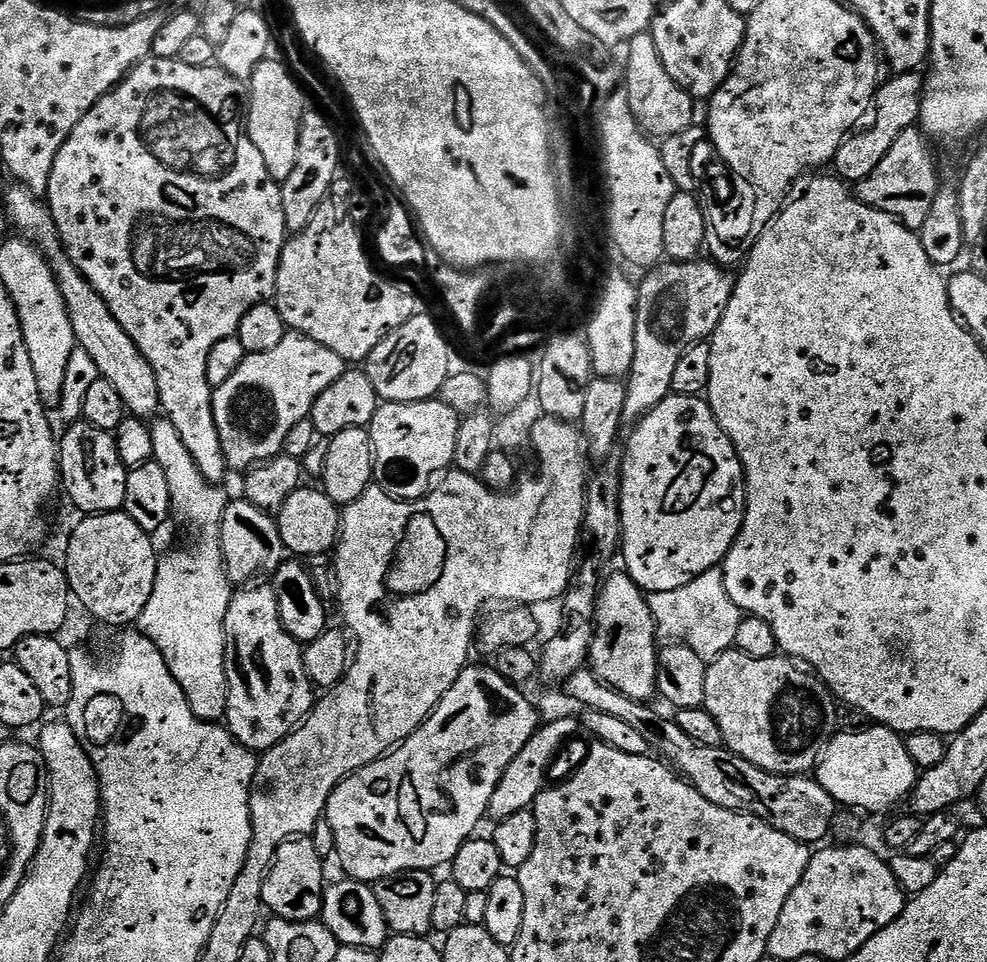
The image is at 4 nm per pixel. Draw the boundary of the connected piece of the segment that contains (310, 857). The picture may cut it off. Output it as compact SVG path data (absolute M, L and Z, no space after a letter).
M298 836L278 846L268 867L268 877L262 886L262 904L272 911L273 917L294 922L306 922L317 919L324 910L324 880L325 861L314 850L311 836Z

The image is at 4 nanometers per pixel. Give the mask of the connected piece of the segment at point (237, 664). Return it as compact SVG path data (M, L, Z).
M256 586L237 591L226 611L226 727L242 746L263 754L303 724L312 711L314 685L306 674L304 648L290 634L286 634L282 626L274 590L270 586L252 587Z

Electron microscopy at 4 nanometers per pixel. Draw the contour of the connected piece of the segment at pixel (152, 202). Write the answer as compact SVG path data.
M157 56L143 60L117 88L102 97L84 115L78 126L74 126L70 138L62 146L62 150L58 150L58 158L54 158L46 203L56 223L64 253L70 258L70 262L74 262L74 266L78 266L86 282L90 282L90 286L98 290L102 302L110 306L110 314L118 318L118 326L122 326L122 330L130 334L134 346L138 346L146 362L150 362L150 370L154 370L154 378L158 382L163 415L178 430L182 443L194 458L202 477L210 484L223 485L223 480L230 475L230 469L222 450L222 442L218 438L218 426L214 426L214 390L206 378L206 360L210 358L210 350L214 350L218 342L236 335L242 318L246 318L246 310L275 297L280 255L286 243L280 184L269 177L266 162L262 154L258 154L258 146L254 146L254 142L248 137L245 85L218 66L186 66L186 62L179 58L171 60Z

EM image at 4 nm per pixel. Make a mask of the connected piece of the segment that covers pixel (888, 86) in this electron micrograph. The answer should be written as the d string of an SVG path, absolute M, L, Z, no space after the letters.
M919 71L901 72L891 77L893 80L885 79L876 90L874 101L874 116L876 121L872 128L857 131L845 140L844 145L838 150L834 161L834 172L839 179L845 182L859 182L874 174L874 166L886 158L890 146L898 142L898 134L913 127L920 119L920 103L924 97L925 77Z

